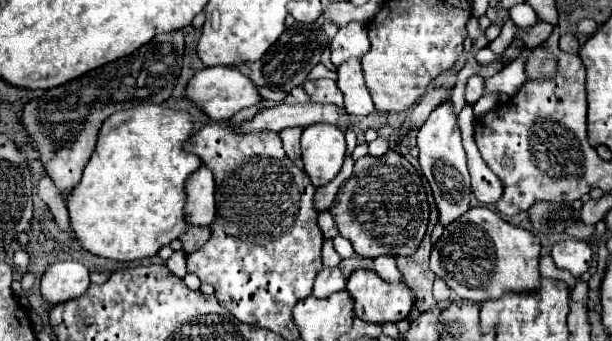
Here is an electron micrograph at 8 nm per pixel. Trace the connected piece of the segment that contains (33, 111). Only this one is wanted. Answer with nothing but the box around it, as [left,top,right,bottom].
[21,30,185,198]

